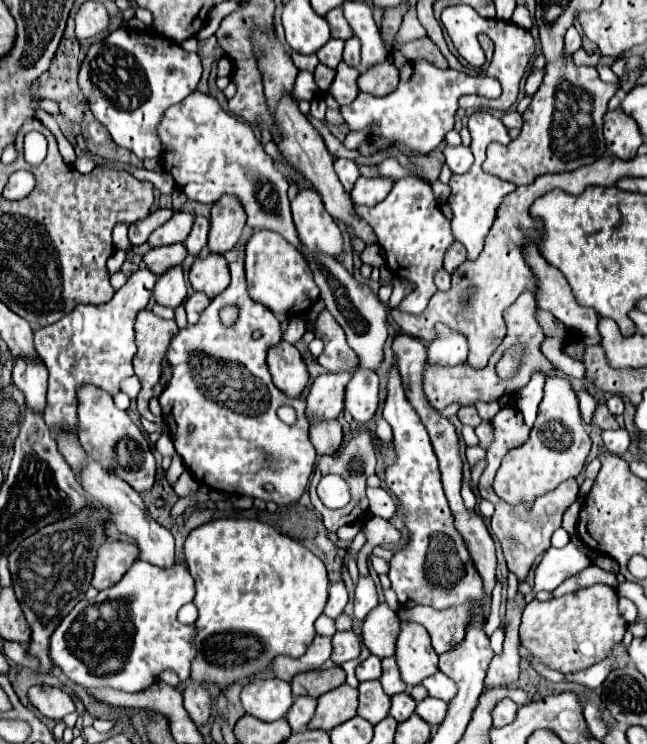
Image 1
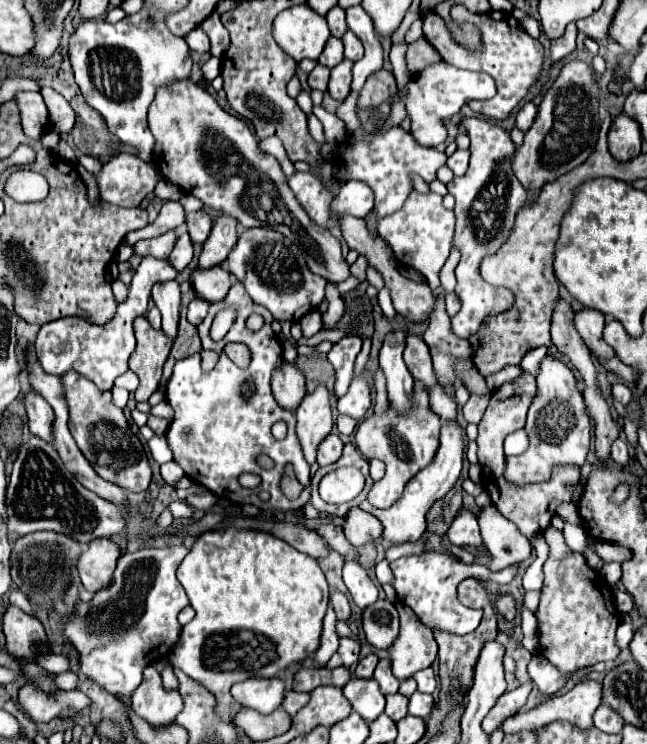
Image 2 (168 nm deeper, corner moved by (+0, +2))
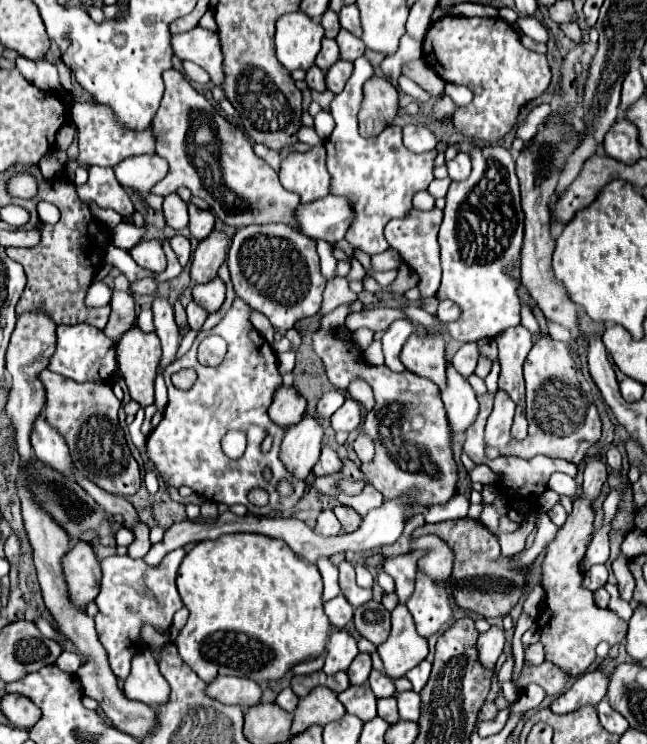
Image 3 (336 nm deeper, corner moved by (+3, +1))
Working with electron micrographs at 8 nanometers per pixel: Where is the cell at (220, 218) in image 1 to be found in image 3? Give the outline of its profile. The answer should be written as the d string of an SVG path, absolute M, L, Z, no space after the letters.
M212 230L210 236L198 244L192 256L192 268L190 268L192 282L200 284L216 276L218 268L224 264L228 256L228 244L230 244L230 238L222 230Z

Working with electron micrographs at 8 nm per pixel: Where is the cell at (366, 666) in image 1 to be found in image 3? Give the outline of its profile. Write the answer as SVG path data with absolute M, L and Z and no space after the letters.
M358 654L354 658L354 662L348 668L348 676L350 676L350 684L364 684L368 682L368 676L372 672L372 660L370 654Z

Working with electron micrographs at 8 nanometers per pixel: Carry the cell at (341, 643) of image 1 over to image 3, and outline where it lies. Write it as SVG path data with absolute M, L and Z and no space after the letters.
M334 630L328 642L328 656L324 664L326 674L336 674L340 670L348 670L350 662L358 656L356 640L346 630Z

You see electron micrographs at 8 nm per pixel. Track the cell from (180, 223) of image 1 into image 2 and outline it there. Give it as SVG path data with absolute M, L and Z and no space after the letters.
M167 231L165 235L147 239L147 241L139 241L133 251L139 257L155 257L155 259L167 259L173 251L173 243L177 241L175 231Z

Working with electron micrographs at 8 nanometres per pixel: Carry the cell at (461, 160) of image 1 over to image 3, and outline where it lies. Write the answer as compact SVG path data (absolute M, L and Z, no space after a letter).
M458 152L454 160L446 162L446 168L452 180L464 180L470 176L470 156L464 152Z

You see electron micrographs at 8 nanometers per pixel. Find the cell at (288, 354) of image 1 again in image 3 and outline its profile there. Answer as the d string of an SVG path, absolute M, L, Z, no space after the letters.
M280 386L274 394L274 402L268 410L272 422L278 426L288 428L290 424L298 422L304 416L306 410L306 400L294 390L294 386Z

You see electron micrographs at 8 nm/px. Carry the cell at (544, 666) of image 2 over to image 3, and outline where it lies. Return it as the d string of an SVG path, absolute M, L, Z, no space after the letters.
M528 684L528 686L524 688L524 692L520 694L516 706L512 706L512 714L516 714L516 712L522 712L522 714L524 714L524 712L536 708L544 698L546 698L546 692L544 692L542 686L538 686L538 684Z

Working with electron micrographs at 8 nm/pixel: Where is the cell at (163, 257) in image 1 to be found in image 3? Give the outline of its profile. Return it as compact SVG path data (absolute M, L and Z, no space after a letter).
M176 234L176 236L170 238L170 246L172 246L172 250L176 252L180 264L186 266L188 260L190 260L190 252L192 252L192 250L190 250L190 242L188 242L188 238L182 236L182 234Z

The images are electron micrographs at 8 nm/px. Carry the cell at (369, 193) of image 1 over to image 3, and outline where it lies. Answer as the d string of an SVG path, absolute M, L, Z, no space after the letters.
M328 194L322 200L298 206L300 232L330 244L344 238L346 230L354 222L354 208L346 196Z

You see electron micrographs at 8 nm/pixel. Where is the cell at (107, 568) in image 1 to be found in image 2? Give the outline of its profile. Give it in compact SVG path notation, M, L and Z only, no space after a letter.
M93 539L77 561L77 571L83 587L89 593L97 593L107 587L119 557L121 549L111 539Z

